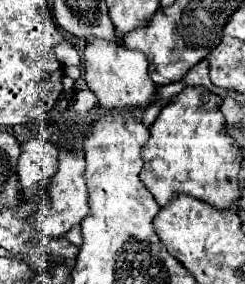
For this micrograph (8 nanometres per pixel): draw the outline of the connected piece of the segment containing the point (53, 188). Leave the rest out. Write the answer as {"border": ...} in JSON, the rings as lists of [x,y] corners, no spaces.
{"border":[[[59,149],[59,169],[57,175],[53,175],[51,183],[47,185],[49,197],[51,197],[51,209],[49,215],[41,223],[41,233],[51,237],[65,237],[65,233],[79,225],[83,217],[87,217],[87,187],[83,179],[85,171],[85,151],[83,149]]]}

